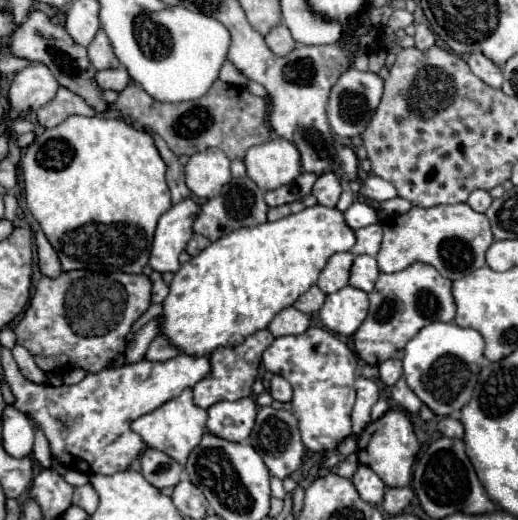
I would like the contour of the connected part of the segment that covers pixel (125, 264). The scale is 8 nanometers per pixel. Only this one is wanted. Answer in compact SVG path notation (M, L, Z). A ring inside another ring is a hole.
M70 116L62 124L44 130L22 156L26 206L40 222L48 242L58 252L62 270L98 270L140 274L148 264L150 246L158 218L170 210L170 188L166 184L166 162L154 138L118 118Z

